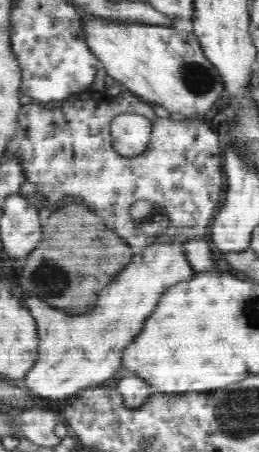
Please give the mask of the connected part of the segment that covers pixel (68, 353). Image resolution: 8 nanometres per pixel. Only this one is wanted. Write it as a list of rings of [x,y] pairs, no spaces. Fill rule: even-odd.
[[[175,240],[155,242],[135,253],[127,267],[101,291],[97,307],[87,314],[69,317],[37,297],[27,297],[23,303],[36,319],[39,355],[20,386],[39,401],[53,399],[67,403],[80,389],[98,386],[113,375],[121,375],[125,346],[141,333],[145,320],[167,291],[165,287],[193,277],[193,268],[182,246],[183,242]]]

